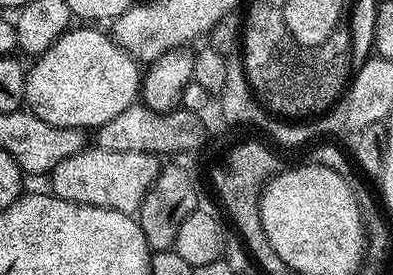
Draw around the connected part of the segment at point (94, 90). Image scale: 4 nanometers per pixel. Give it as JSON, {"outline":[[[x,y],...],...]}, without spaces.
{"outline":[[[77,26],[64,32],[36,59],[39,61],[26,73],[23,99],[29,111],[42,122],[57,127],[98,130],[105,122],[117,118],[121,110],[136,103],[141,92],[141,68],[104,31],[98,32],[95,29],[98,27],[79,27],[83,28]]]}

